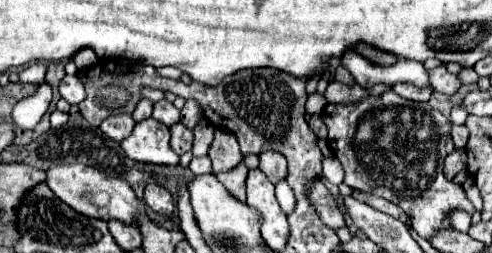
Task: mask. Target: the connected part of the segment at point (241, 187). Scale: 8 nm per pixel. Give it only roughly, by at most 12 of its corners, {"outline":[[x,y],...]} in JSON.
{"outline":[[242,162],[234,170],[216,174],[218,182],[246,202],[246,174]]}

